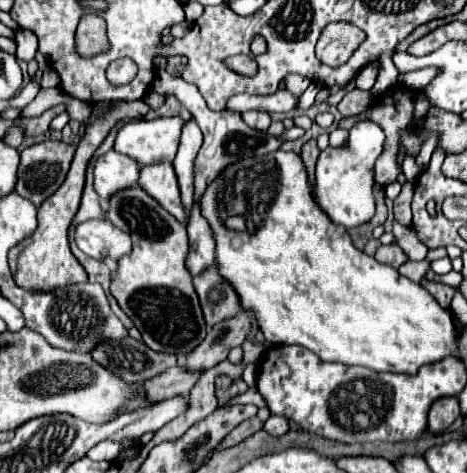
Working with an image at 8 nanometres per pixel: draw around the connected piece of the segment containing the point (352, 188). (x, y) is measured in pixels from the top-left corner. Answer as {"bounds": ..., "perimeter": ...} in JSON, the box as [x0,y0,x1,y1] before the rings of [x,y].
{"bounds":[315,119,385,227],"perimeter":[[[371,119],[357,121],[349,129],[349,147],[347,149],[331,149],[327,147],[321,151],[317,159],[317,173],[315,173],[315,193],[319,207],[329,215],[329,219],[343,227],[357,227],[367,223],[375,213],[375,199],[373,199],[373,163],[381,155],[385,143],[385,133],[381,125]]]}

